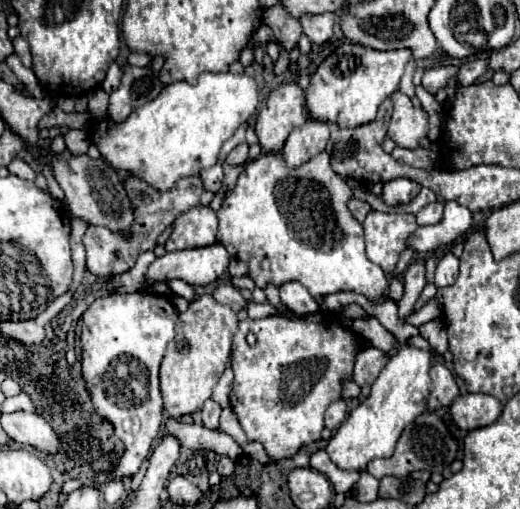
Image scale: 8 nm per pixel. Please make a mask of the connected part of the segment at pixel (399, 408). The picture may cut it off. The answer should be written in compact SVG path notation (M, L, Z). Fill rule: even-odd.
M408 344L400 346L372 384L370 396L364 398L362 406L348 414L348 420L330 438L326 452L338 468L362 472L370 460L392 456L404 426L414 422L414 418L426 410L426 398L430 394L430 366L432 362L428 352ZM414 400L418 406L414 406Z

